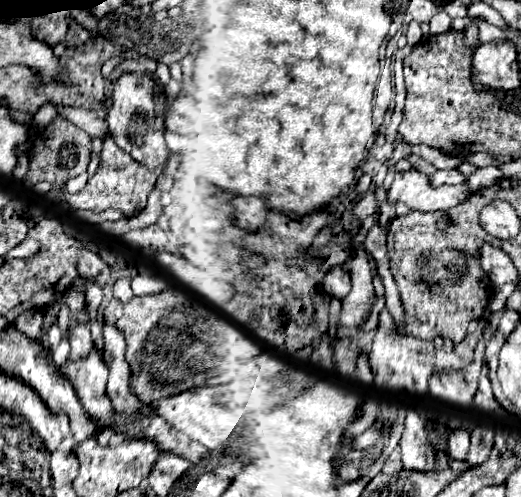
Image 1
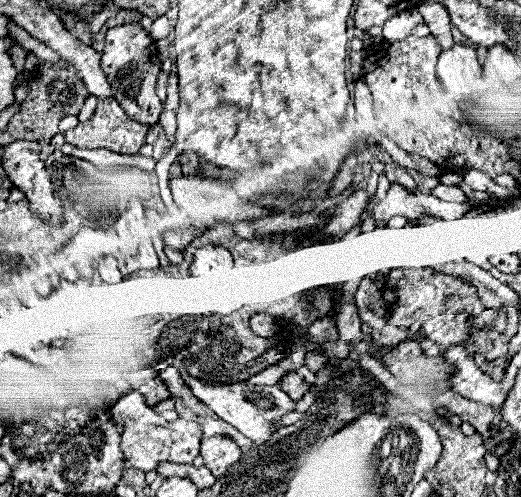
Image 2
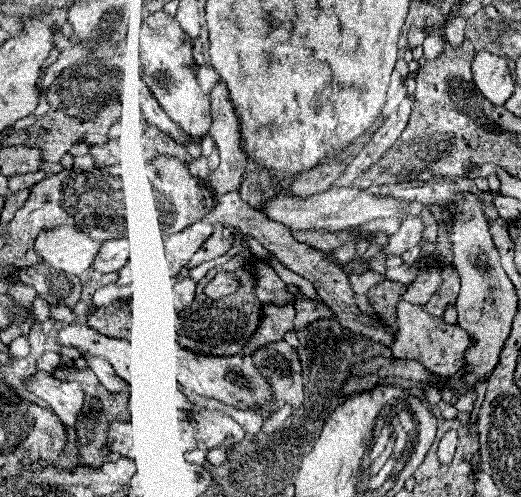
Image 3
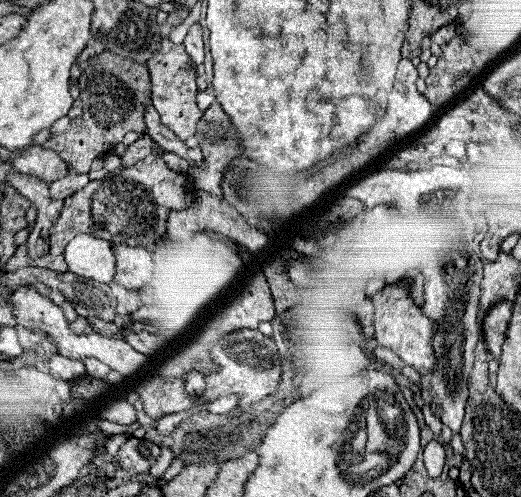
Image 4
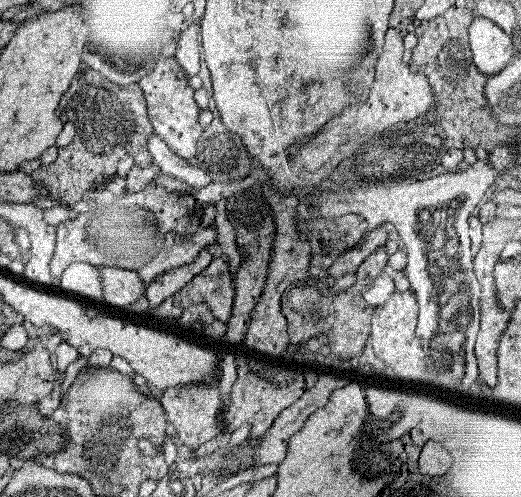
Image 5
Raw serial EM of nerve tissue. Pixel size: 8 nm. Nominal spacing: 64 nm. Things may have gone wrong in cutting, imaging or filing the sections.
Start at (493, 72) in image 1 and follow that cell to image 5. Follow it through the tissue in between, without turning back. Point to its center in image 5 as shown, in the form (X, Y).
(492, 48)

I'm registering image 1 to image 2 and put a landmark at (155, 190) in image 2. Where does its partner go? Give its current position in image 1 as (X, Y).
(176, 236)

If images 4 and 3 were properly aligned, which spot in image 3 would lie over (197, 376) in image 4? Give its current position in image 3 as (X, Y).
(240, 393)

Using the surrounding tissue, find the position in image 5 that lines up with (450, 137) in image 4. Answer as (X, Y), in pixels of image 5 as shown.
(452, 147)

